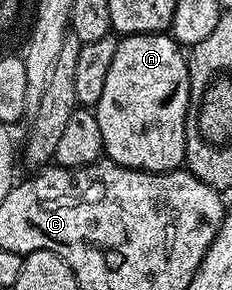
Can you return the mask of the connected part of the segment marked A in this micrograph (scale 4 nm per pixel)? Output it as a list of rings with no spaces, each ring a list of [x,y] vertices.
[[[169,33],[156,35],[126,35],[118,42],[115,58],[111,61],[111,69],[107,73],[107,82],[103,85],[103,97],[99,97],[95,114],[99,121],[99,133],[103,137],[104,158],[120,167],[130,167],[136,171],[175,171],[185,162],[185,118],[189,108],[189,60],[180,43]]]

